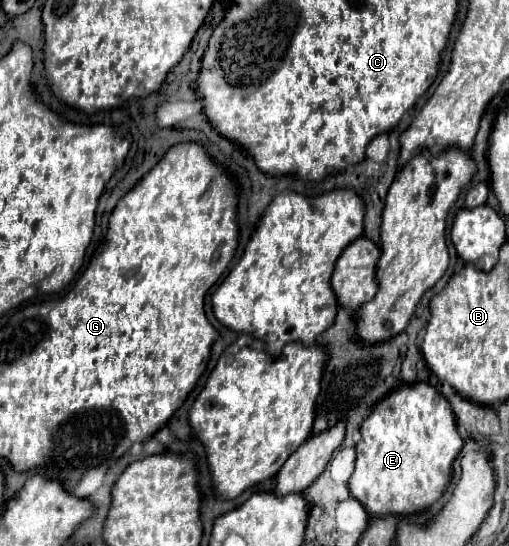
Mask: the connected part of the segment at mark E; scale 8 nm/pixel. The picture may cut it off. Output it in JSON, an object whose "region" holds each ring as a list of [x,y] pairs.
{"region":[[[413,384],[393,390],[379,404],[375,404],[369,418],[361,424],[361,440],[355,450],[357,460],[355,472],[349,480],[349,490],[371,518],[383,518],[391,514],[417,514],[431,508],[443,496],[451,480],[453,462],[463,450],[463,438],[457,432],[449,402],[433,386]]]}

